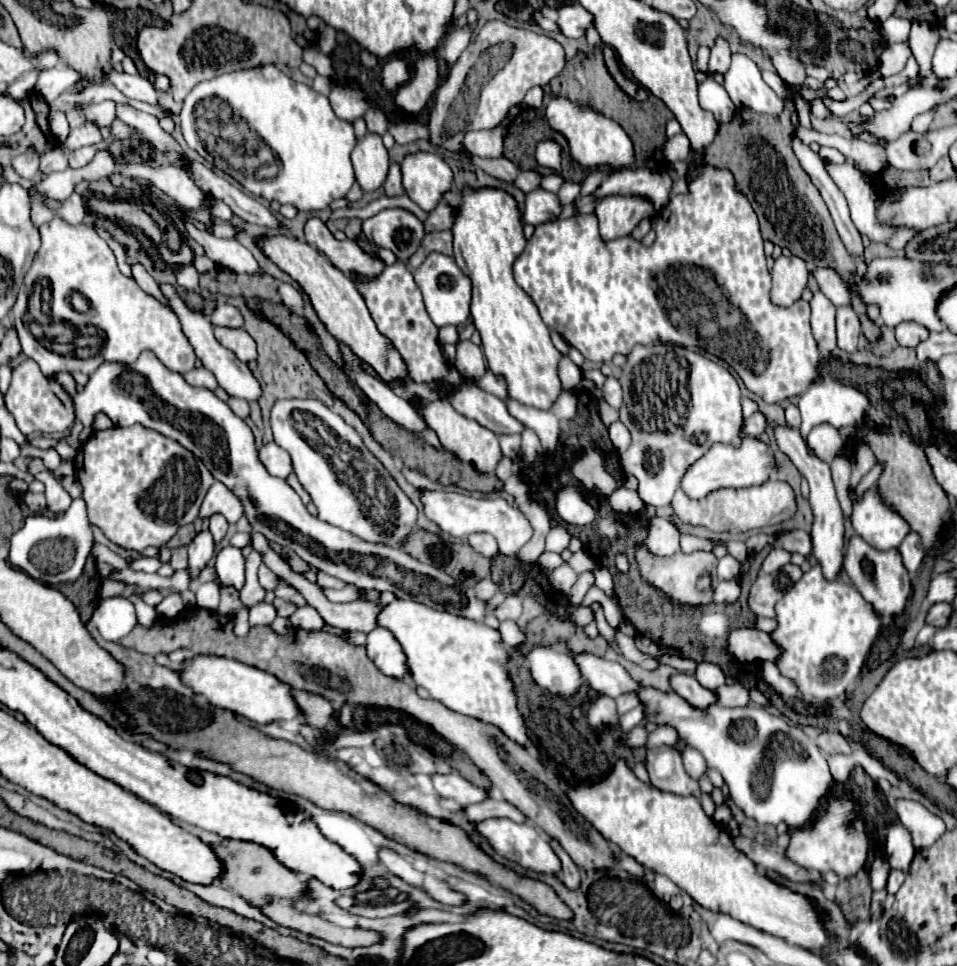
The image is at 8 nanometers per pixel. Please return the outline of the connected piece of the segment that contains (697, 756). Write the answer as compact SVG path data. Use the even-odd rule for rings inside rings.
M684 748L682 756L684 756L684 768L686 768L686 772L694 780L698 780L706 772L706 760L704 760L704 756L696 748Z

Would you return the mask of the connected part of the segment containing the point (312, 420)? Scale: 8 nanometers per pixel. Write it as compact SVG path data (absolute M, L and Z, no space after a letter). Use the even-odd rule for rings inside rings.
M278 400L270 412L270 426L274 442L284 448L292 458L294 474L298 476L302 488L310 494L314 506L318 508L318 518L338 526L354 536L368 542L382 542L388 546L400 546L400 542L416 528L418 510L410 498L398 488L394 478L382 468L382 464L370 456L370 450L362 444L362 438L354 428L350 428L338 414L330 412L318 400Z

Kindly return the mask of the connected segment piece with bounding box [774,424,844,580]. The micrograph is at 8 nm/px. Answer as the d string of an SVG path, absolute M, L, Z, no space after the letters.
M774 424L774 436L776 436L778 448L794 462L798 472L810 484L810 506L812 506L812 512L814 512L814 524L812 524L812 532L810 532L812 550L814 550L812 556L820 562L824 576L828 580L834 580L840 574L842 558L844 558L844 518L842 518L842 510L840 510L840 504L838 504L838 498L836 498L834 482L832 482L832 476L830 476L830 466L808 452L806 442L802 440L798 430L790 430L784 424Z

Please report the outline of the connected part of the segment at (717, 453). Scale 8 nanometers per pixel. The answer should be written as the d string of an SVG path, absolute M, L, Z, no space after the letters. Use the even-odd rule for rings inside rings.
M744 430L740 432L740 440L742 440L740 446L714 444L698 462L694 462L690 466L690 470L686 472L686 476L682 480L682 490L690 498L702 498L714 490L720 490L720 488L758 486L758 484L764 484L766 480L770 480L778 472L776 456L774 456L770 444L766 444L760 438L746 436Z

